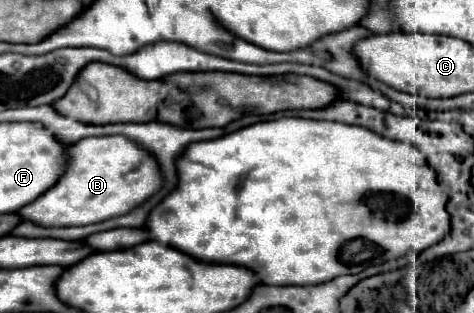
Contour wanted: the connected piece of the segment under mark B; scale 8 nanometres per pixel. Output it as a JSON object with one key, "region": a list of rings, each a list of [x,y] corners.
{"region":[[[121,135],[85,137],[85,141],[69,145],[65,155],[67,165],[59,181],[17,211],[23,221],[31,221],[41,227],[73,227],[105,221],[131,211],[161,185],[155,159],[137,143]]]}

